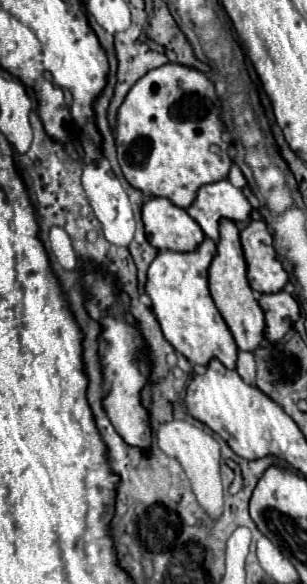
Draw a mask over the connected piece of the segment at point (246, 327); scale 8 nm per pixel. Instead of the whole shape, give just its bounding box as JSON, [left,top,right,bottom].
[210,219,264,351]

